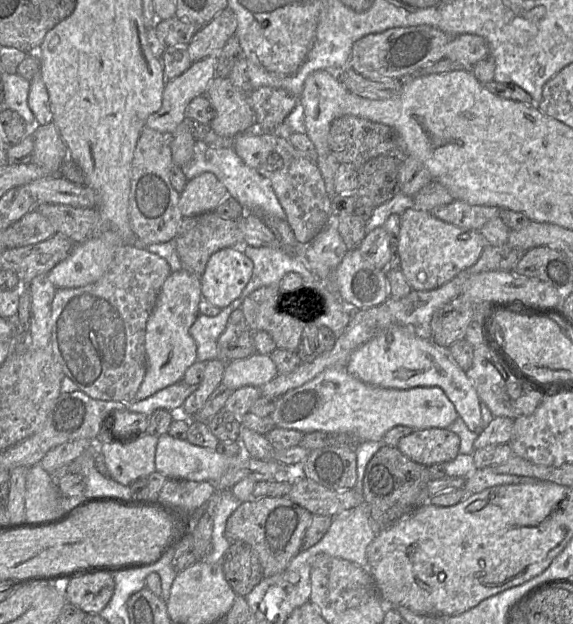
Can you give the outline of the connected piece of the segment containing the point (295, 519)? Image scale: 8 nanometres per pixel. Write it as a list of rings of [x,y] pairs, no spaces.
[[[263,497],[242,503],[229,517],[226,537],[231,541],[249,544],[258,555],[263,576],[270,577],[284,571],[301,551],[302,541],[313,514],[284,497]]]

